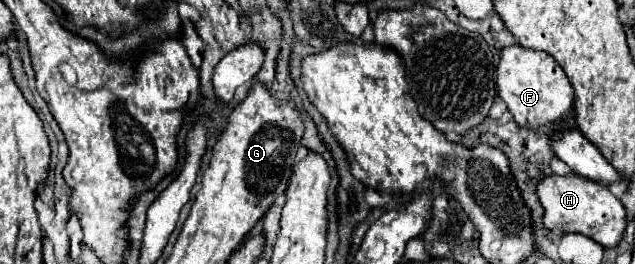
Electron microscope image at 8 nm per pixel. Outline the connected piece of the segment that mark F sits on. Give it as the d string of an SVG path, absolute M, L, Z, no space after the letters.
M508 46L500 54L498 64L498 96L506 102L514 120L522 128L542 128L544 124L560 124L568 120L574 110L574 90L560 64L546 52L526 50L522 46Z

